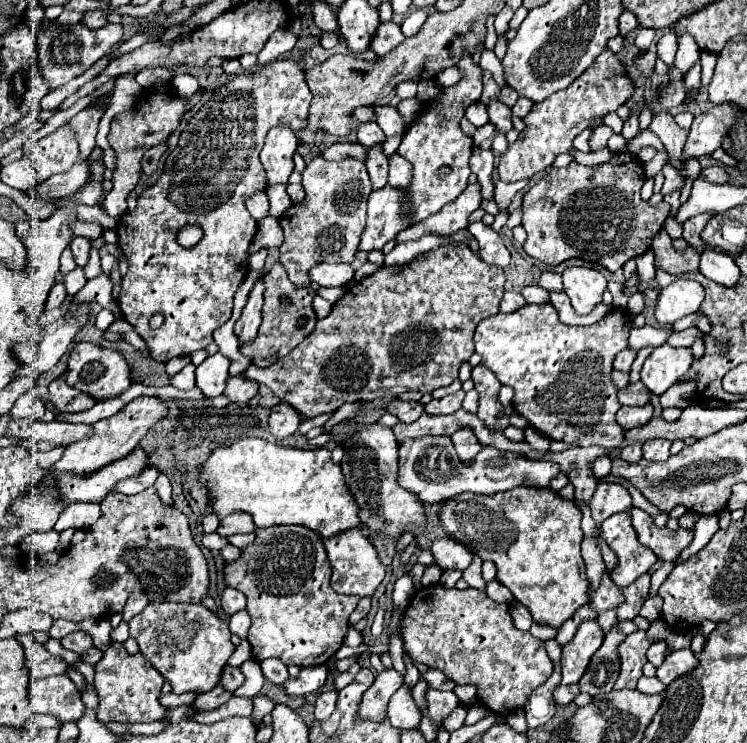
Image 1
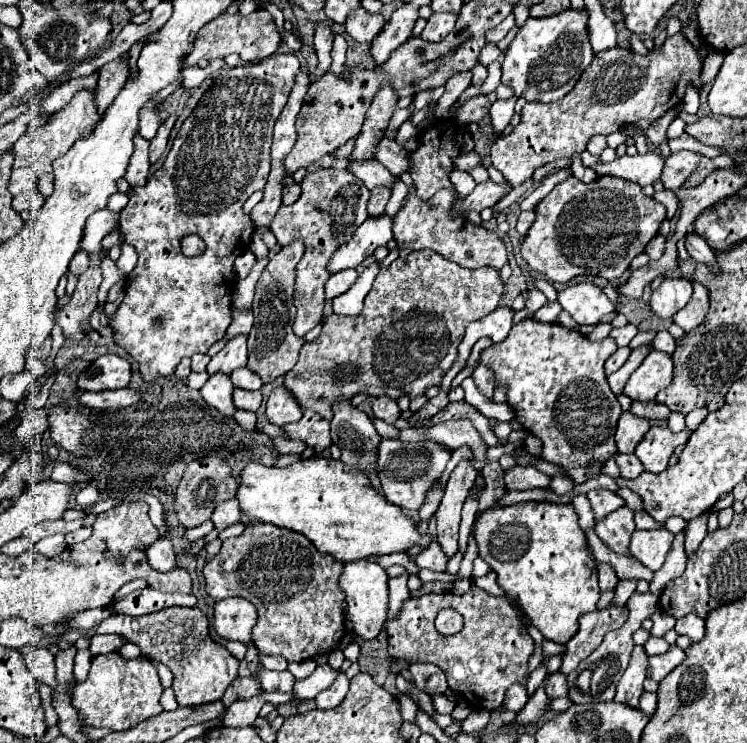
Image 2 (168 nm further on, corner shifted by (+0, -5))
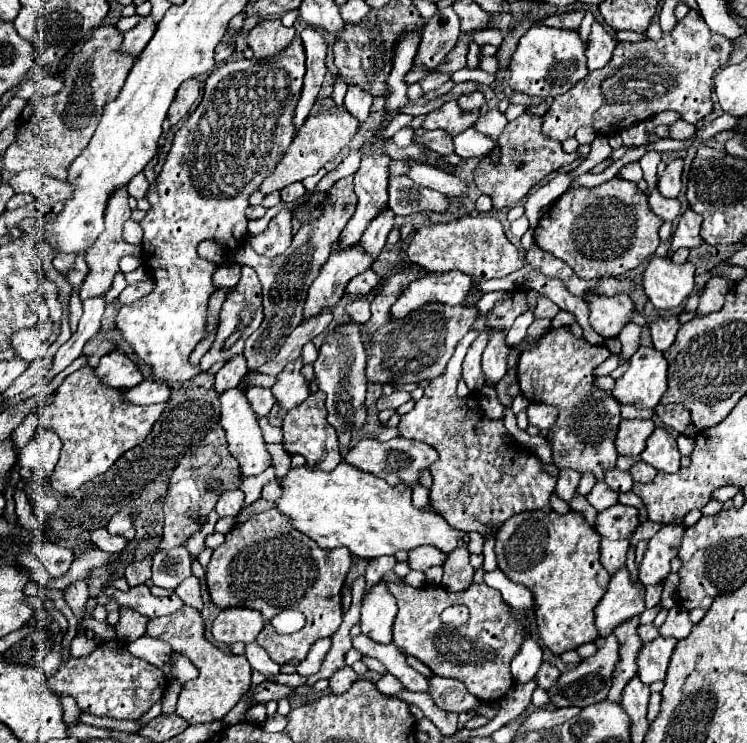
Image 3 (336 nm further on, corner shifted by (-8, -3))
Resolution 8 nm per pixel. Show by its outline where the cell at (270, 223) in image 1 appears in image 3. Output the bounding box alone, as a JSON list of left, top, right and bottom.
[200,266,264,370]

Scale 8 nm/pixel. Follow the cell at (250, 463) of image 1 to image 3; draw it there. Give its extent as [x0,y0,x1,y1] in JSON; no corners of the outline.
[276,462,470,560]

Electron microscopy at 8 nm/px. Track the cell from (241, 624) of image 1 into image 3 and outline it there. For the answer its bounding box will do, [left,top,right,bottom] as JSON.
[246,704,266,724]

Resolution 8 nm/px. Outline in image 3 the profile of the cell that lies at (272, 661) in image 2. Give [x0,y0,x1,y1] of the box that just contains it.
[212,608,262,644]

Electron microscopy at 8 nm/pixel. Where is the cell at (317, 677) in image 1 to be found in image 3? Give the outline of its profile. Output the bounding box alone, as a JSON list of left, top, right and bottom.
[244,642,280,678]

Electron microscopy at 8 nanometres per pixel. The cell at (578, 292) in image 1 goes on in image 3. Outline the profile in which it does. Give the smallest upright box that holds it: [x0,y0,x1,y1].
[588,294,636,338]

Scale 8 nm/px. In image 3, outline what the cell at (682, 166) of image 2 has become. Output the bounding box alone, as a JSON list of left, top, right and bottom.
[658,160,682,198]

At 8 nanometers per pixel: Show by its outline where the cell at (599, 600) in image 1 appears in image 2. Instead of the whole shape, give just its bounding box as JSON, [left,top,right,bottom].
[598,564,618,592]

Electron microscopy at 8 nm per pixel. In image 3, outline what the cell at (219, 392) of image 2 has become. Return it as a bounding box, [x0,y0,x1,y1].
[220,388,270,476]

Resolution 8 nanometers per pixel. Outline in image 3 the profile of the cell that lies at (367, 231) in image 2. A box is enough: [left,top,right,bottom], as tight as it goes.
[304,246,372,320]

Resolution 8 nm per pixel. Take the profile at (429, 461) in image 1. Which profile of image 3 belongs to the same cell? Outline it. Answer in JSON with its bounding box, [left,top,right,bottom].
[344,438,438,486]

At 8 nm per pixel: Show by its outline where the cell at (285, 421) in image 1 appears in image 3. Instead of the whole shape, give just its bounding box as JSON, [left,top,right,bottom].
[272,358,308,410]

